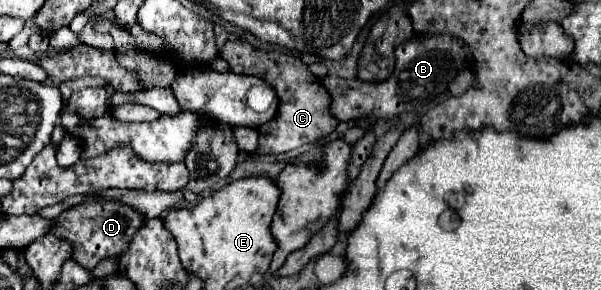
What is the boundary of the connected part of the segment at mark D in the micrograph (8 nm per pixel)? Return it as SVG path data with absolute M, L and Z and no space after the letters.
M92 192L84 196L82 204L68 208L58 218L54 218L50 234L70 242L72 260L78 262L86 272L92 272L102 260L122 256L128 250L134 234L142 226L144 226L144 216L136 208L116 200L106 200L100 192Z

